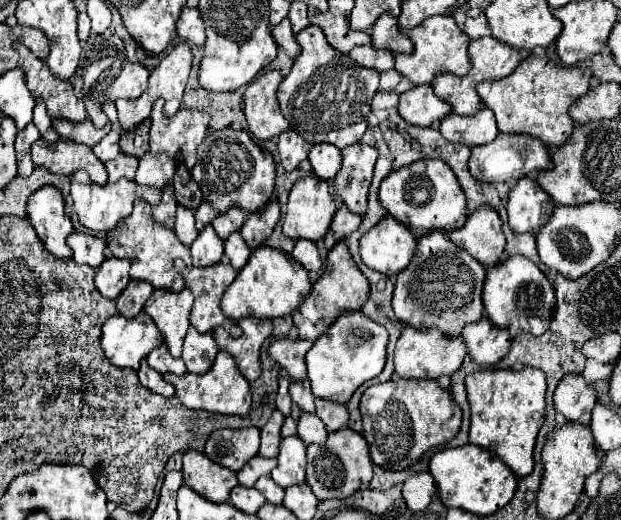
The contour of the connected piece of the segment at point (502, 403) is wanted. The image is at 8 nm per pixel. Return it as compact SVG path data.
M524 367L520 371L486 369L468 375L466 391L472 409L470 443L484 449L488 449L490 443L494 453L504 459L504 463L508 463L514 475L530 475L534 469L534 441L544 423L544 373L532 367Z

